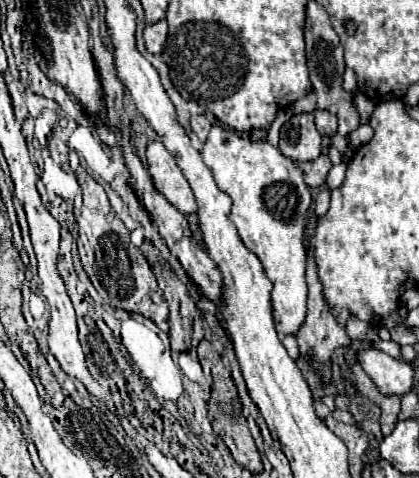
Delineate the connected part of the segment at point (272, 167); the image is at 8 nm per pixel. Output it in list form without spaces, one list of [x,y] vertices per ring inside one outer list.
[[[221,126],[211,128],[201,154],[219,190],[233,200],[231,220],[243,244],[261,260],[265,274],[273,282],[271,304],[277,332],[295,334],[307,312],[303,228],[311,206],[311,194],[303,182],[303,172],[269,142],[251,142],[241,138],[235,130]]]

